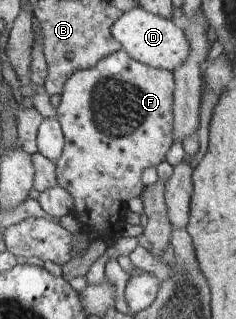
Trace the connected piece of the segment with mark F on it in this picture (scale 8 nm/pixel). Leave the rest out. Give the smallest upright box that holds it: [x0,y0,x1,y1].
[56,50,174,238]

